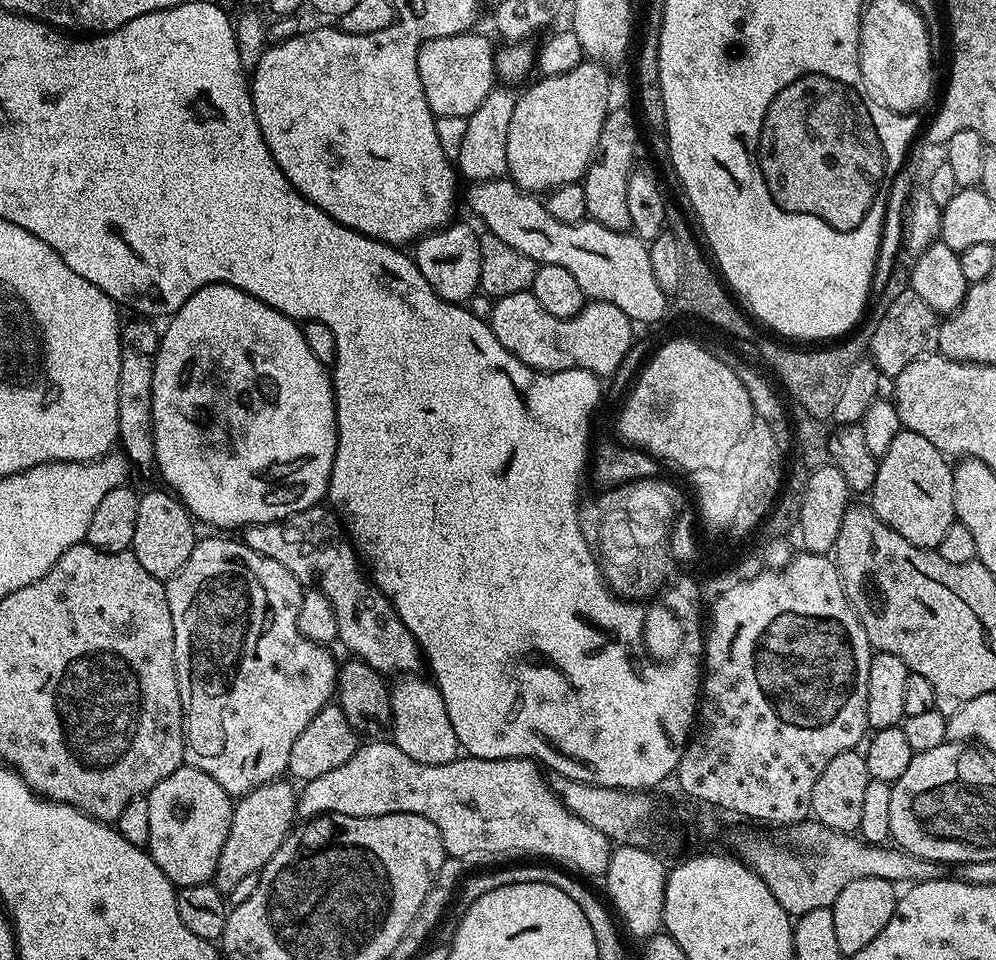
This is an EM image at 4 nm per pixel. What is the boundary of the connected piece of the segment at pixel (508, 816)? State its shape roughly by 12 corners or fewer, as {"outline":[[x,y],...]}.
{"outline":[[361,743],[297,817],[418,814],[449,856],[525,852],[603,877],[610,837],[537,761],[414,762]]}

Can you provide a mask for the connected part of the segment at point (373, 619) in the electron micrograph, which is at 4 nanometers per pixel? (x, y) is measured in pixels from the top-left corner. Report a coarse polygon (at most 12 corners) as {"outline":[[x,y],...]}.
{"outline":[[307,508],[242,542],[334,606],[339,643],[374,671],[422,653],[339,519]]}

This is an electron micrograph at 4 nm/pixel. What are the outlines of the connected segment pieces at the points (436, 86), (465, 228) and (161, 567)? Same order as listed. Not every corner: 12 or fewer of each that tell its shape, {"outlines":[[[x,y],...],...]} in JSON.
{"outlines":[[[482,33],[418,50],[432,115],[469,117],[497,83]],[[449,222],[415,241],[422,278],[464,304],[480,286],[480,236]],[[171,491],[143,493],[130,550],[167,582],[198,533]]]}

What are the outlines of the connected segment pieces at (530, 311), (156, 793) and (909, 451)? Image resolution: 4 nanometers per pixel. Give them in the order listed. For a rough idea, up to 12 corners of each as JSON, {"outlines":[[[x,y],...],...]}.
{"outlines":[[[531,290],[492,306],[494,338],[539,372],[612,376],[634,322],[592,300],[570,318]],[[182,766],[153,786],[146,851],[173,886],[209,883],[233,797]],[[901,430],[879,457],[870,507],[914,546],[957,523],[953,465]]]}

